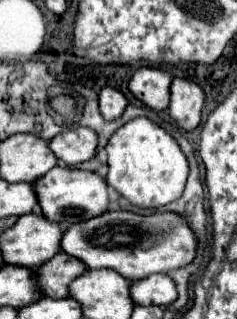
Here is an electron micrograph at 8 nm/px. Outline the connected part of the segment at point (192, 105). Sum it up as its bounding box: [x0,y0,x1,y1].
[168,79,204,131]

